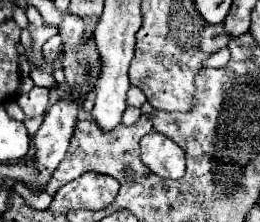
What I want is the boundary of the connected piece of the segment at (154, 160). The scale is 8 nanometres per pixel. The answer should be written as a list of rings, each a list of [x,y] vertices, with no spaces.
[[[157,132],[146,134],[140,140],[140,160],[158,176],[180,178],[184,174],[184,150]]]

